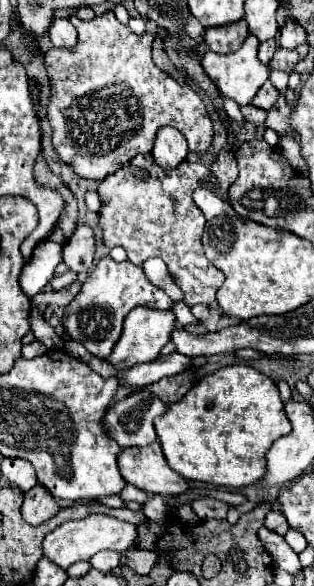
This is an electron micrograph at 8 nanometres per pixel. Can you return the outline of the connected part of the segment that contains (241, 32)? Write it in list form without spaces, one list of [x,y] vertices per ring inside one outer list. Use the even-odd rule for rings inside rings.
[[[245,20],[225,24],[225,26],[215,26],[205,30],[205,44],[209,50],[219,52],[219,54],[229,54],[241,48],[243,40],[249,36],[249,28]]]

